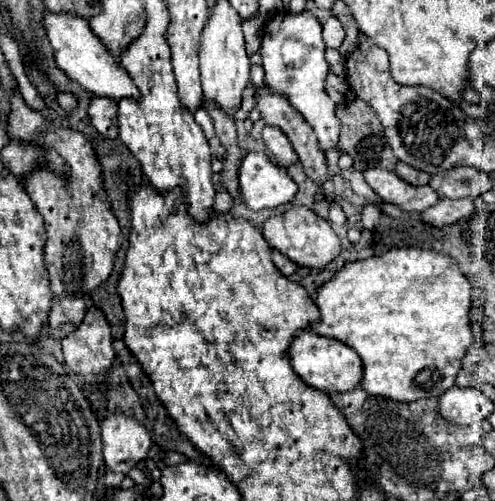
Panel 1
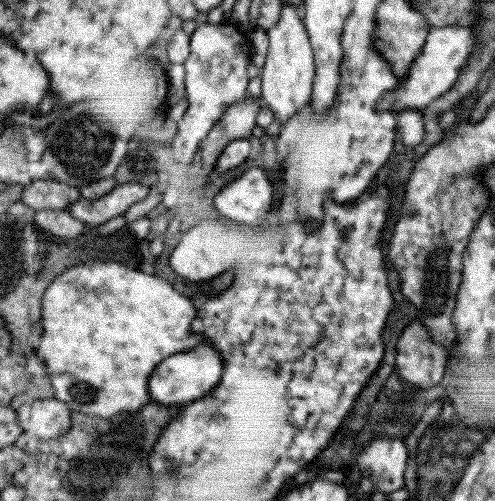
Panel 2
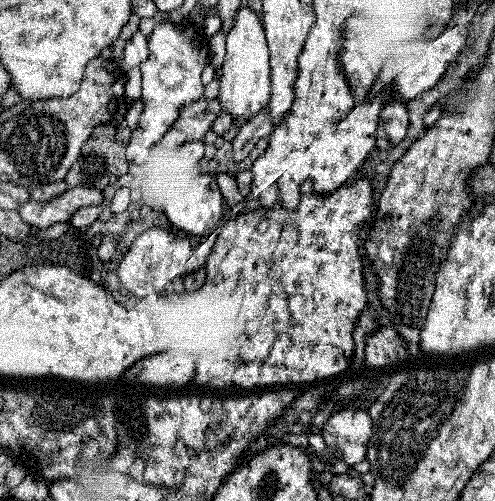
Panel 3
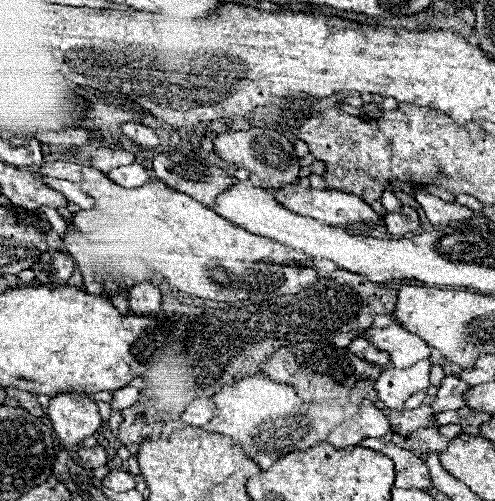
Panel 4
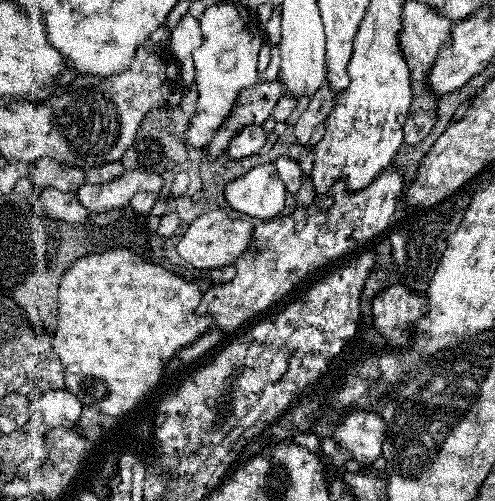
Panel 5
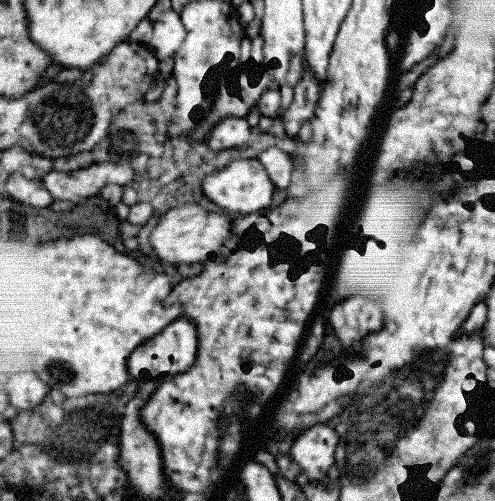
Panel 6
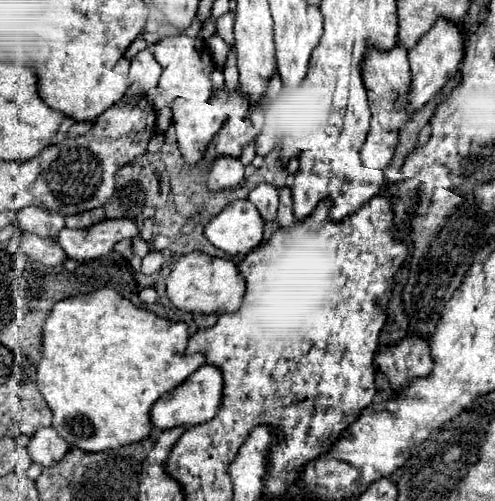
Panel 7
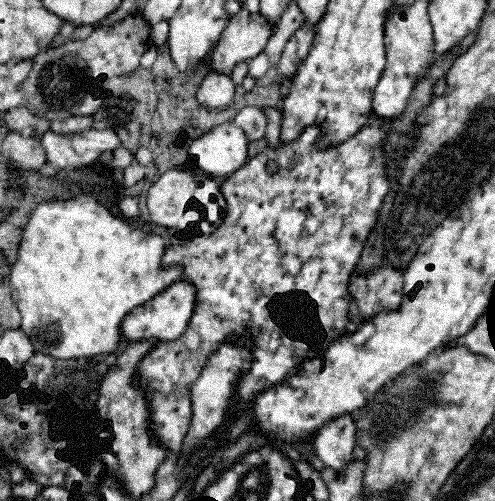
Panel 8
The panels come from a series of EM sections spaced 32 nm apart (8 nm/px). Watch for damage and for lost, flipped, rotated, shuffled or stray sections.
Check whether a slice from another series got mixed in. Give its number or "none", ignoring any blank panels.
4

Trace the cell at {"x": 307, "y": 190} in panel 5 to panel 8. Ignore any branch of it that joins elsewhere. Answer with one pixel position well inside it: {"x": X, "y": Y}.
{"x": 274, "y": 116}

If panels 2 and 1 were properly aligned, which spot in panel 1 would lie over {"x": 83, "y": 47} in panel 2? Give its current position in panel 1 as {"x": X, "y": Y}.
{"x": 428, "y": 33}

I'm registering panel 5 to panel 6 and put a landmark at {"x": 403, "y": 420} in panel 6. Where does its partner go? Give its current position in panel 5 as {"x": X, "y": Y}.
{"x": 451, "y": 409}

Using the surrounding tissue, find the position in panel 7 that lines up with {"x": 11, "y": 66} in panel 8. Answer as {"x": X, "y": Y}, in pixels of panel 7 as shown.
{"x": 20, "y": 164}

